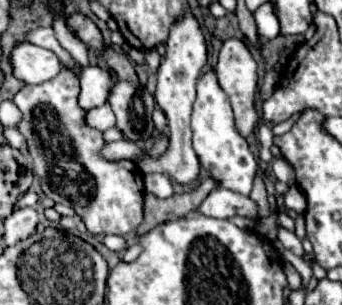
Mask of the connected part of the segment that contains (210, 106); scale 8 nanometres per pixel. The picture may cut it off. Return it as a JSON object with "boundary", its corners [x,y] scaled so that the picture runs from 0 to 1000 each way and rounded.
{"boundary":[[[629,230],[594,243],[576,269],[576,321],[564,334],[558,426],[564,426],[564,485],[582,511],[588,544],[611,557],[611,570],[635,597],[646,597],[652,616],[728,643],[740,613],[740,584],[751,564],[751,531],[722,479],[722,459],[687,420],[675,334],[664,308],[646,295]]]}

